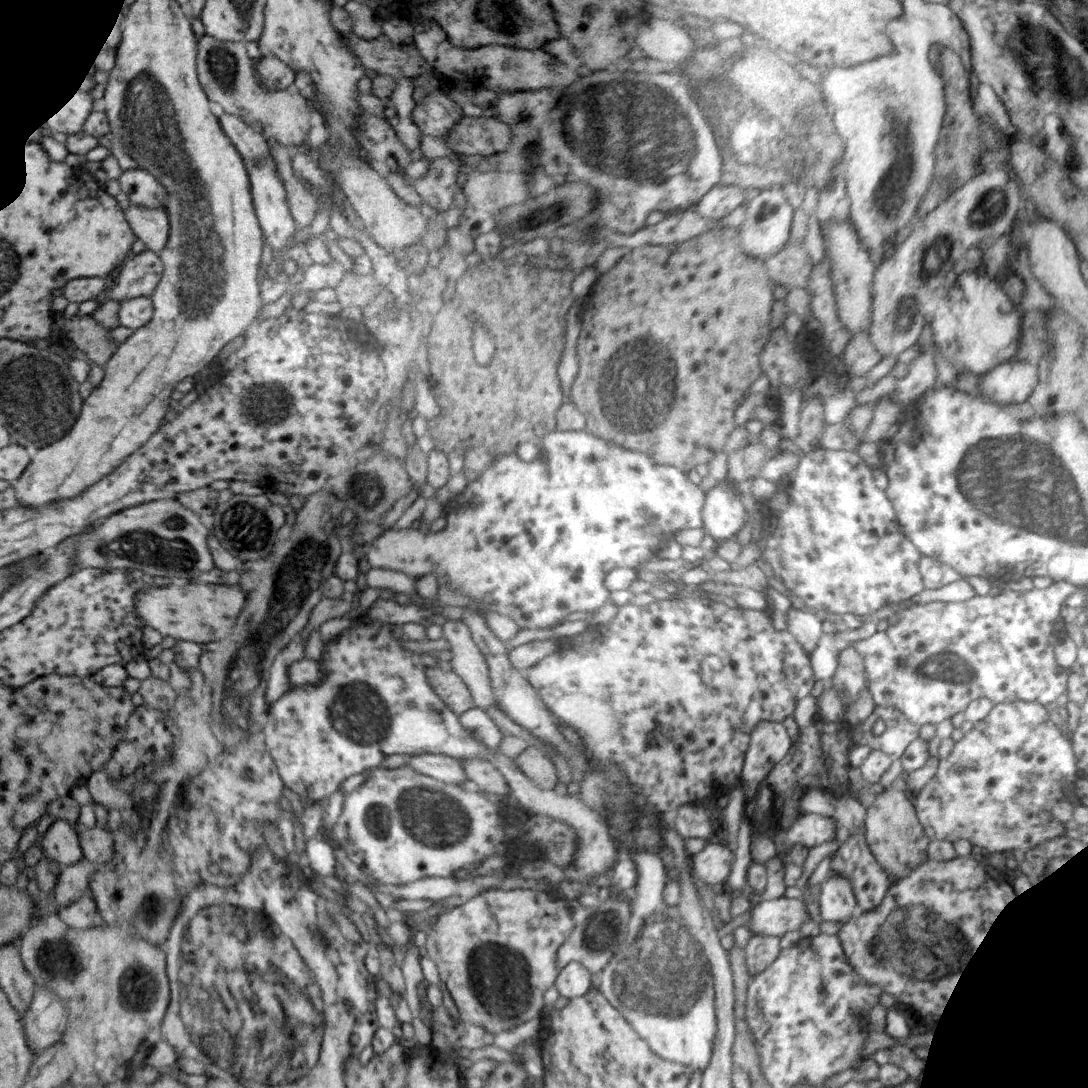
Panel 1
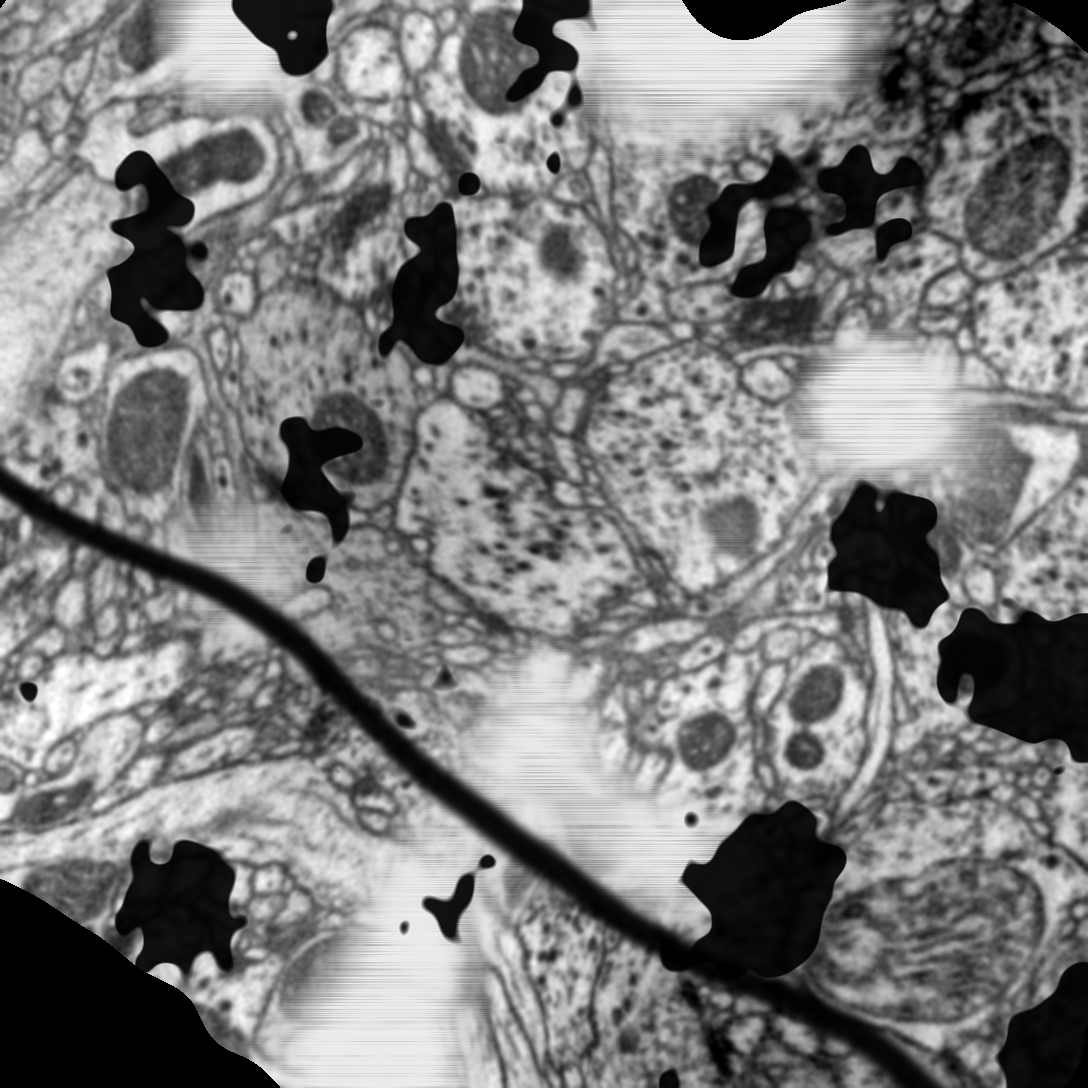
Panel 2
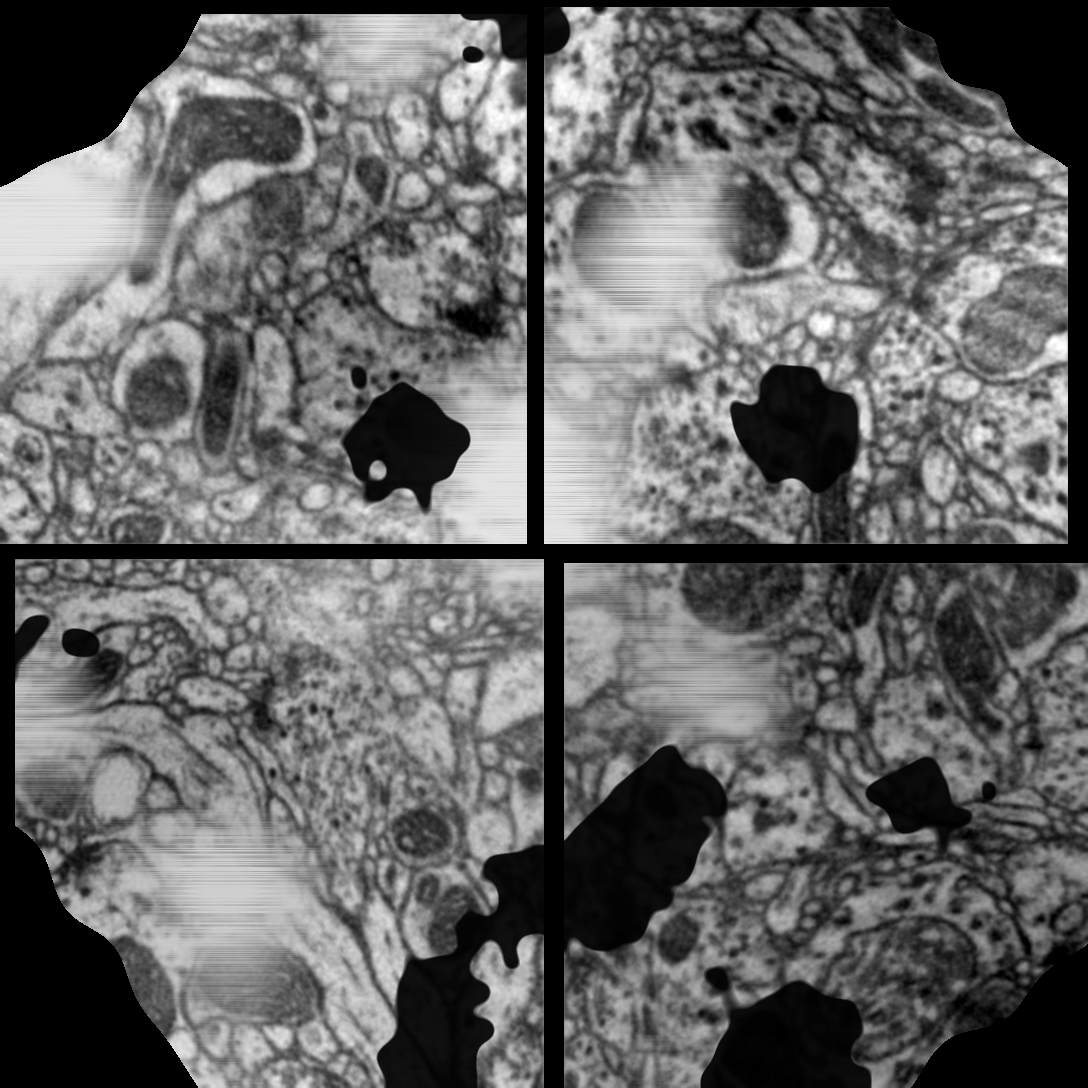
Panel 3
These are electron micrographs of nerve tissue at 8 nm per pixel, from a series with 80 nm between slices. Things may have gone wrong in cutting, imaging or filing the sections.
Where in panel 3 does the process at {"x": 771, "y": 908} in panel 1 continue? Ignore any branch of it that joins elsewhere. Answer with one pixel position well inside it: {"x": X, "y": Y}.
{"x": 940, "y": 471}

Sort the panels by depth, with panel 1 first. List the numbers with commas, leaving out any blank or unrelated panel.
1, 2, 3

